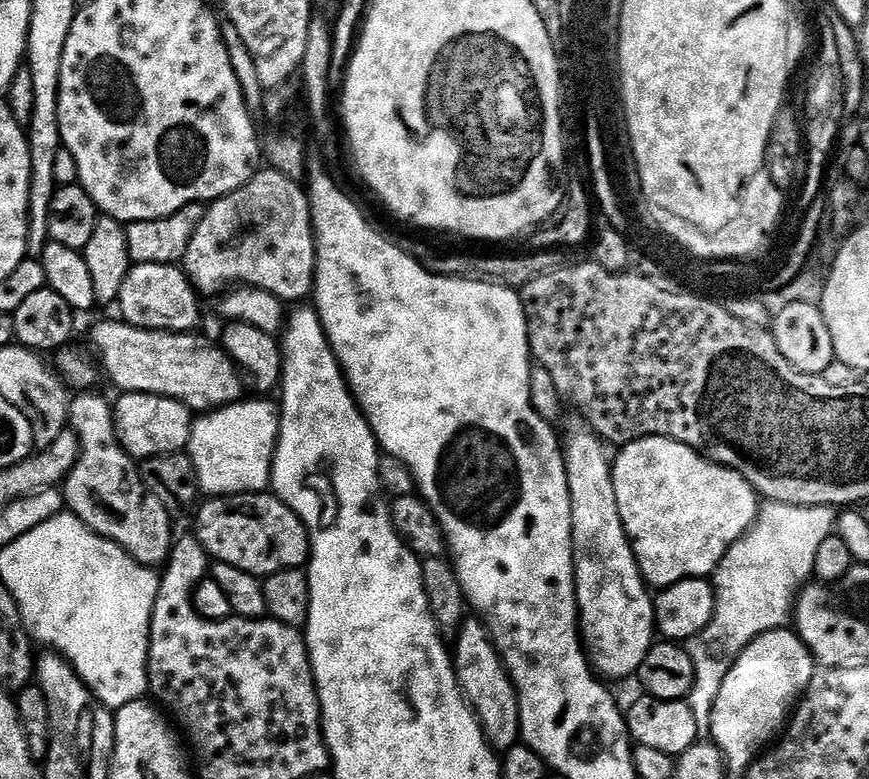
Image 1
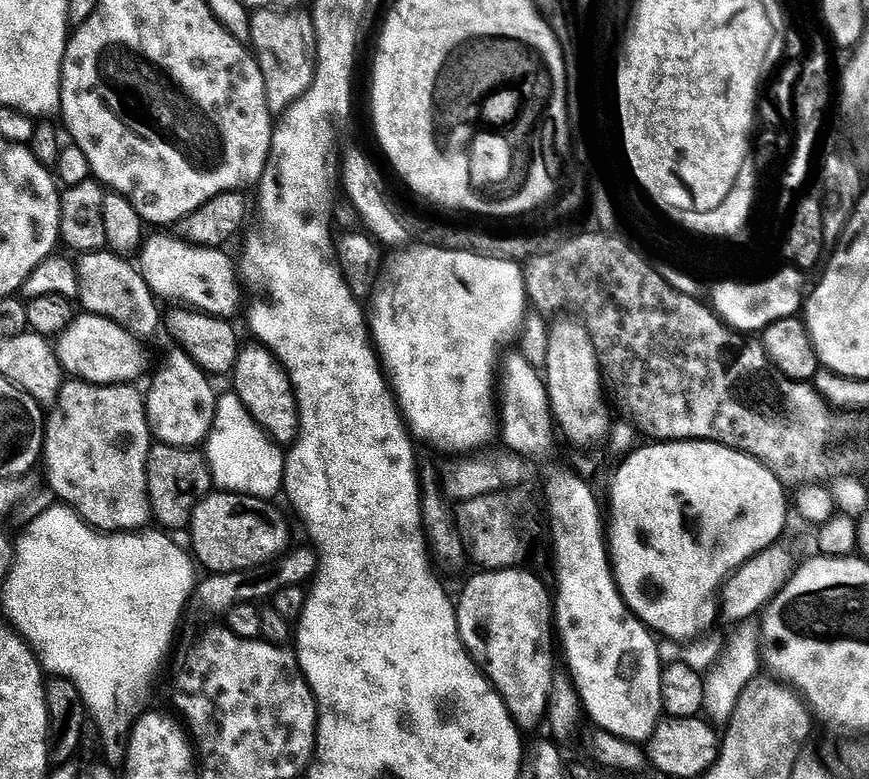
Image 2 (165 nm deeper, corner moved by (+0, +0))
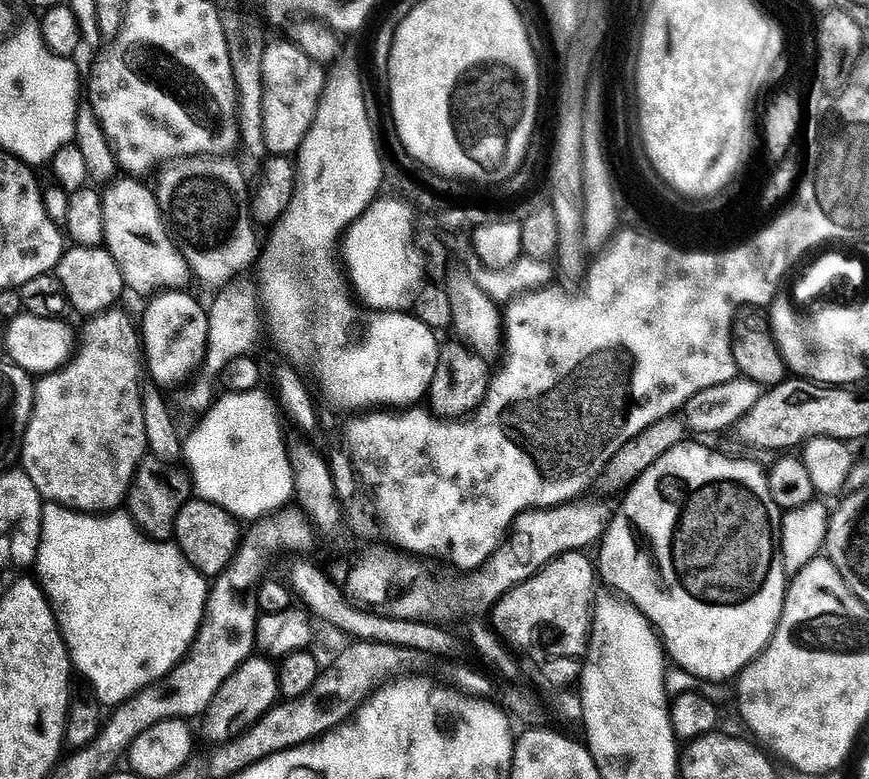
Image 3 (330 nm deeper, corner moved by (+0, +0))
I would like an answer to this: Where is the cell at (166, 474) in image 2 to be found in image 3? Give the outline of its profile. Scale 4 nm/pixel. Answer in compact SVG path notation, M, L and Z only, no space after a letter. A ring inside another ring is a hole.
M148 454L138 466L136 477L132 479L126 512L145 536L151 540L168 542L176 535L176 523L178 514L182 514L182 506L186 506L193 496L194 485L187 467Z

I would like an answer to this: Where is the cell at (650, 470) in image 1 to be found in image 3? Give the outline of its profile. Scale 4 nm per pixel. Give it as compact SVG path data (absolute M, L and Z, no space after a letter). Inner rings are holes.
M683 442L674 446L660 458L631 487L623 493L620 508L613 511L608 521L608 531L604 533L599 545L598 576L609 584L613 593L619 594L642 613L656 629L666 653L667 659L675 667L685 668L697 681L728 680L739 677L740 673L768 647L784 609L784 599L788 593L789 575L785 572L784 559L780 549L780 529L782 509L774 502L768 485L768 473L759 468L752 460L735 460L732 456L723 456L704 444Z

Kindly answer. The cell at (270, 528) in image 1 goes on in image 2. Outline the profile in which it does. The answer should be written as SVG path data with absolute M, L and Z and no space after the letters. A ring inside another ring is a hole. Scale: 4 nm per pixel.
M213 490L194 510L190 533L192 532L191 555L195 563L205 573L247 572L250 568L258 568L271 564L289 551L288 520L267 499L258 496L244 496L241 492L222 492Z

